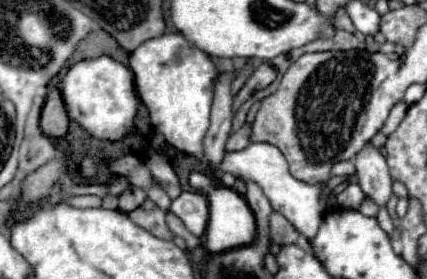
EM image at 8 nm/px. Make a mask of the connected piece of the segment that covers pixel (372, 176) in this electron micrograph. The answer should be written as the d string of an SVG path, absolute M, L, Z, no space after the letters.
M366 144L366 148L356 154L354 166L364 196L378 206L386 206L392 196L392 180L388 174L388 164L380 150Z

